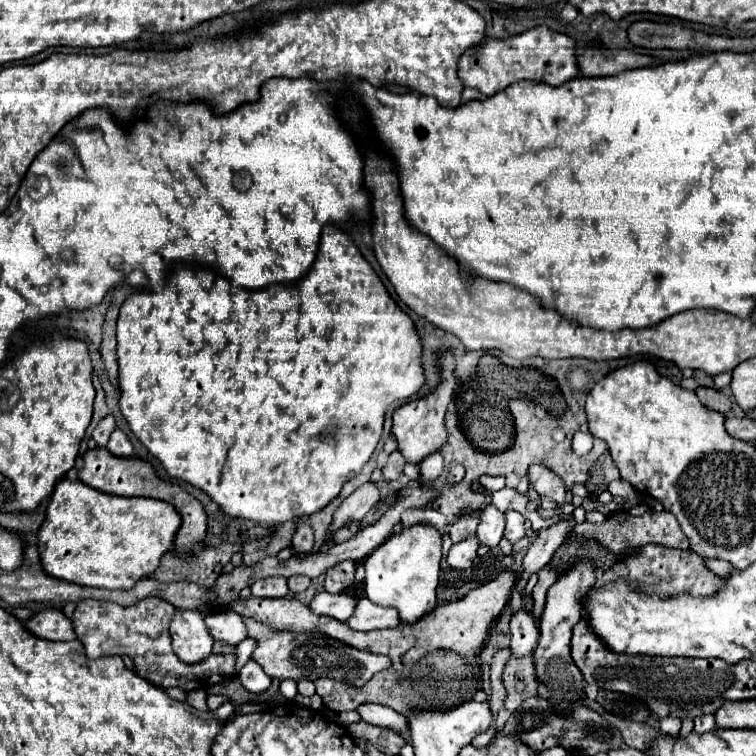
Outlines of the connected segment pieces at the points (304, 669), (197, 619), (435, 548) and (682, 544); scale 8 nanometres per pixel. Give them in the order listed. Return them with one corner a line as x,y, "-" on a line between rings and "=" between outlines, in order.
244,617
244,623
248,627
248,637
258,641
258,647
254,649
252,657
262,665
264,673
272,679
284,681
284,679
310,679
316,681
320,677
332,677
336,681
344,681
346,685
358,685
364,687
376,671
388,669
388,657
374,655
368,651
356,651
332,637
326,637
322,633
292,633
292,631
274,631
272,627
252,621
=
176,609
170,621
174,653
184,663
200,663
212,653
212,635
204,625
204,613
192,609
=
432,525
404,527
398,535
390,535
384,545
376,547
364,561
366,597
378,605
394,607
402,623
418,621
426,611
436,607
436,587
442,559
442,533
=
662,511
662,513
644,513
642,517
632,517
628,513
614,513
610,517
606,517
602,523
590,523
590,521
584,521
584,523
578,523
574,527
574,533
578,537
592,537
596,539
598,543
602,543
604,547
608,547
612,553
624,553
624,551
632,551
632,549
640,549
648,543
660,543
664,547
672,547
672,549
688,549
690,543
688,543
688,537
684,537
676,517
668,511

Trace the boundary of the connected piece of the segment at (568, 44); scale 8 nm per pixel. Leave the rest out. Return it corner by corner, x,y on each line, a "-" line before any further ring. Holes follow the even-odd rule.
546,25
528,29
522,35
514,35
508,39
488,39
482,47
473,47
467,52
460,59
458,75
466,87
478,89
484,97
492,97
498,91
504,91
508,85
524,79
560,85
580,75
576,61
576,41
564,33
552,31
-
483,49
486,49
486,57
483,57

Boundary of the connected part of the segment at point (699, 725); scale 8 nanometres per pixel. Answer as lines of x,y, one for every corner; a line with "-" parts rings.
700,715
700,717
696,717
694,719
694,731
696,733
708,733
708,731
712,731
714,729
714,715

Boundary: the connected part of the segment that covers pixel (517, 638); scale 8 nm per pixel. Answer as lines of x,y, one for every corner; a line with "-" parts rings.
516,611
510,617
510,649
512,655
524,657
532,653
538,645
536,621
526,611

